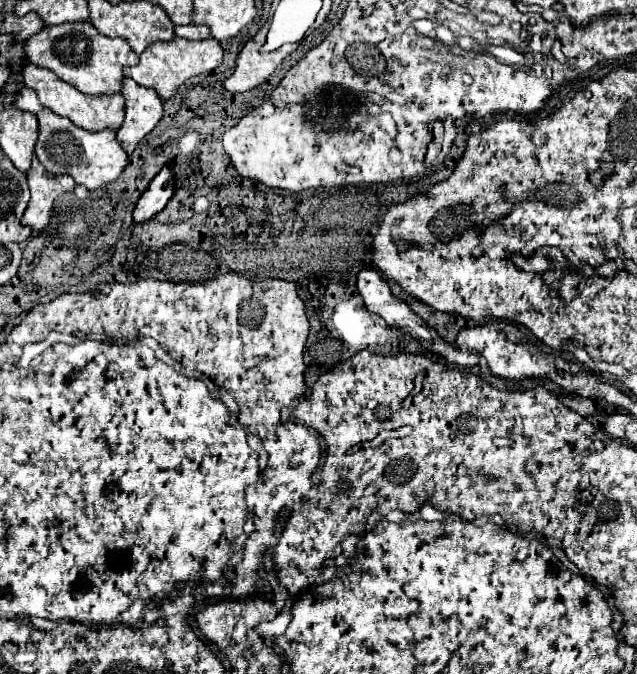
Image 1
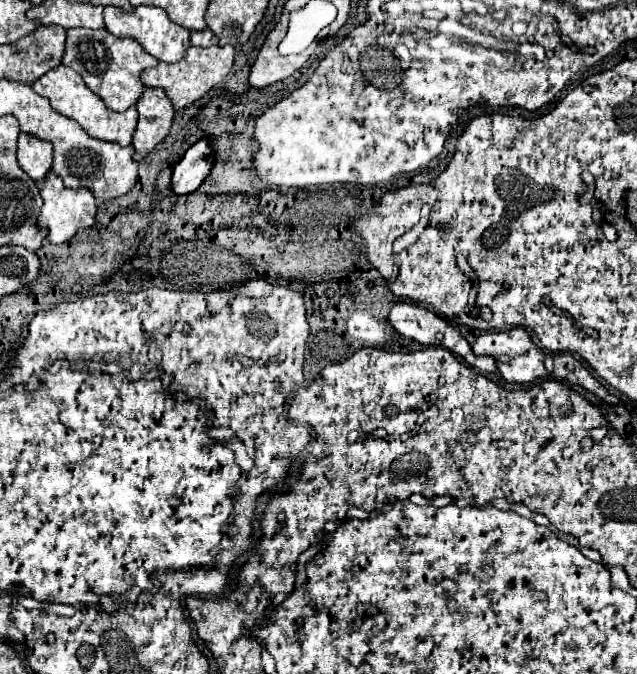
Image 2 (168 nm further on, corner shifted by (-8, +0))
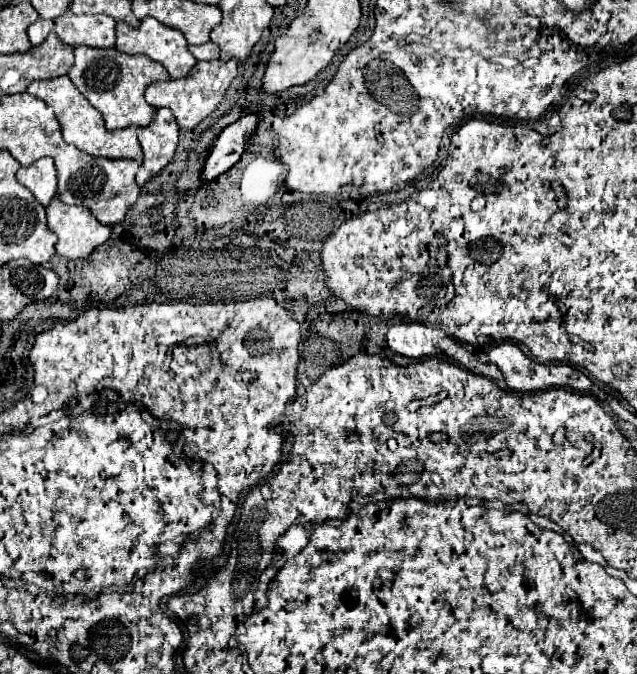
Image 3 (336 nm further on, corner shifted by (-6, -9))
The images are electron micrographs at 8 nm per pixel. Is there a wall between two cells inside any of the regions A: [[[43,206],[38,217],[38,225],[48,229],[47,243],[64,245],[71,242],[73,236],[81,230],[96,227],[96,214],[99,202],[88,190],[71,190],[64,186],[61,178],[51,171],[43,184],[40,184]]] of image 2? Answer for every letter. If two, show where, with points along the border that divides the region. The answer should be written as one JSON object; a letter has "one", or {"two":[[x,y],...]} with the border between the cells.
{"A":"one"}

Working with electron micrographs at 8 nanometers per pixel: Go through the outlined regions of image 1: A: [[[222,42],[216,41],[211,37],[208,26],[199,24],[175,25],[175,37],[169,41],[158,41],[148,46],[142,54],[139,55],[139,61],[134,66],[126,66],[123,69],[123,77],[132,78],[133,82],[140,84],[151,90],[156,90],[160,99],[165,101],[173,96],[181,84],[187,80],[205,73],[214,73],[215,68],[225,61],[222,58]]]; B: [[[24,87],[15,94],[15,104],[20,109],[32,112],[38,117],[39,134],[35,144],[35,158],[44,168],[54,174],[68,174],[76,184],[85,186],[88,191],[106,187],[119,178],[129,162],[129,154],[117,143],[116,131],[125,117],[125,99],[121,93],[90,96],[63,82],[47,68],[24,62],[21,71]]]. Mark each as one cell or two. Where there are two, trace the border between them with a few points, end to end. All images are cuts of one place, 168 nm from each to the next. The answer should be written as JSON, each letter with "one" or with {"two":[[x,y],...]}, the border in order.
{"A":{"two":[[175,37],[180,36],[189,39],[210,37]]},"B":{"two":[[24,87],[29,87],[44,105],[80,127],[89,131],[104,128],[115,131]]}}

